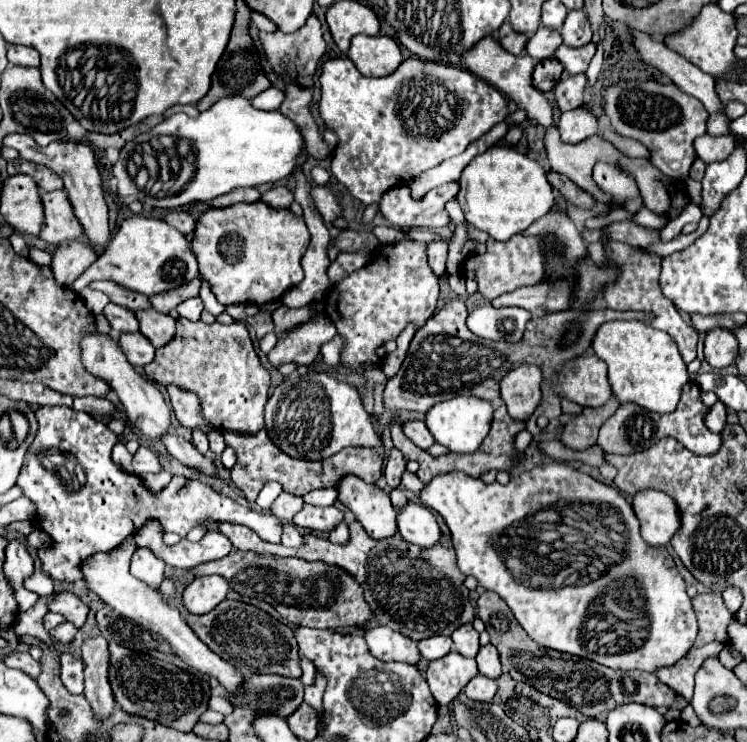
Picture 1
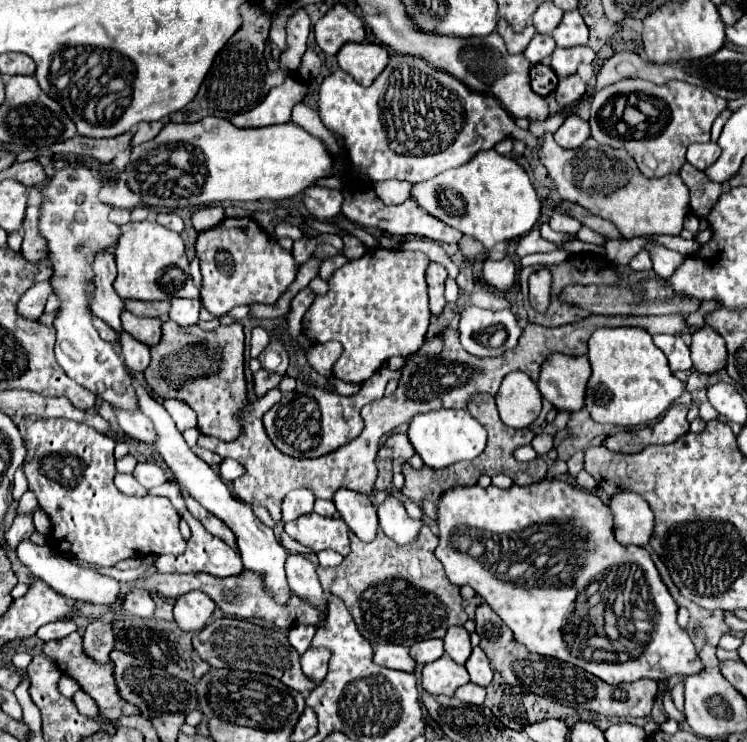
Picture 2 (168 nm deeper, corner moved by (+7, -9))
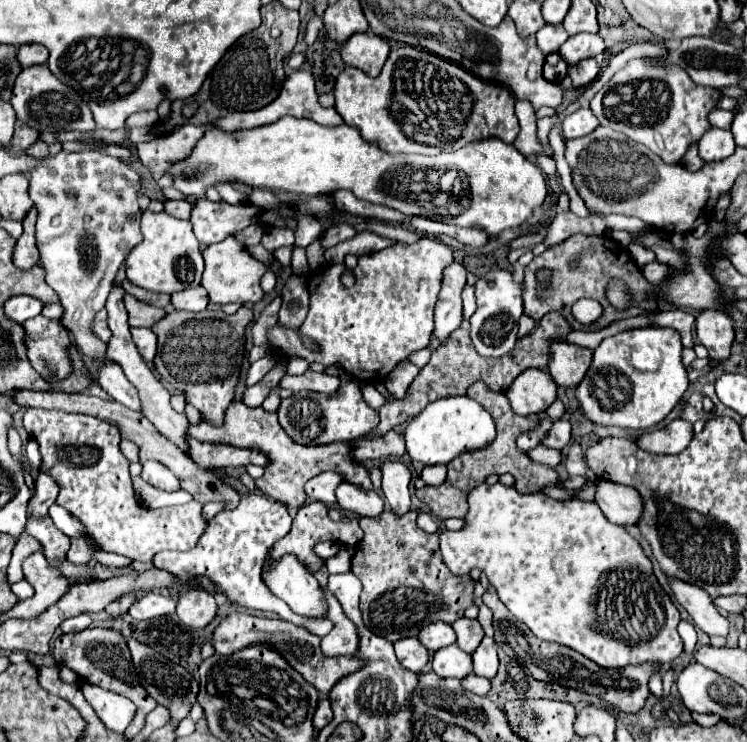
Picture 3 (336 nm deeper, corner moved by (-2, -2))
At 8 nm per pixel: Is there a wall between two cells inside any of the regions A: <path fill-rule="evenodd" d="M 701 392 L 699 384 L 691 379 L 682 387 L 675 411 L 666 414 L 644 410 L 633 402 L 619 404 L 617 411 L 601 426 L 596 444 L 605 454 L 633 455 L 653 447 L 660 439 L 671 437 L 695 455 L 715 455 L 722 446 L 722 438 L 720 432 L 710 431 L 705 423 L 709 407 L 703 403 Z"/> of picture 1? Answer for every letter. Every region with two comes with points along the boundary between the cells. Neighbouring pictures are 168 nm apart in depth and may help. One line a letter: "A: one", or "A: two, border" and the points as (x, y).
A: one

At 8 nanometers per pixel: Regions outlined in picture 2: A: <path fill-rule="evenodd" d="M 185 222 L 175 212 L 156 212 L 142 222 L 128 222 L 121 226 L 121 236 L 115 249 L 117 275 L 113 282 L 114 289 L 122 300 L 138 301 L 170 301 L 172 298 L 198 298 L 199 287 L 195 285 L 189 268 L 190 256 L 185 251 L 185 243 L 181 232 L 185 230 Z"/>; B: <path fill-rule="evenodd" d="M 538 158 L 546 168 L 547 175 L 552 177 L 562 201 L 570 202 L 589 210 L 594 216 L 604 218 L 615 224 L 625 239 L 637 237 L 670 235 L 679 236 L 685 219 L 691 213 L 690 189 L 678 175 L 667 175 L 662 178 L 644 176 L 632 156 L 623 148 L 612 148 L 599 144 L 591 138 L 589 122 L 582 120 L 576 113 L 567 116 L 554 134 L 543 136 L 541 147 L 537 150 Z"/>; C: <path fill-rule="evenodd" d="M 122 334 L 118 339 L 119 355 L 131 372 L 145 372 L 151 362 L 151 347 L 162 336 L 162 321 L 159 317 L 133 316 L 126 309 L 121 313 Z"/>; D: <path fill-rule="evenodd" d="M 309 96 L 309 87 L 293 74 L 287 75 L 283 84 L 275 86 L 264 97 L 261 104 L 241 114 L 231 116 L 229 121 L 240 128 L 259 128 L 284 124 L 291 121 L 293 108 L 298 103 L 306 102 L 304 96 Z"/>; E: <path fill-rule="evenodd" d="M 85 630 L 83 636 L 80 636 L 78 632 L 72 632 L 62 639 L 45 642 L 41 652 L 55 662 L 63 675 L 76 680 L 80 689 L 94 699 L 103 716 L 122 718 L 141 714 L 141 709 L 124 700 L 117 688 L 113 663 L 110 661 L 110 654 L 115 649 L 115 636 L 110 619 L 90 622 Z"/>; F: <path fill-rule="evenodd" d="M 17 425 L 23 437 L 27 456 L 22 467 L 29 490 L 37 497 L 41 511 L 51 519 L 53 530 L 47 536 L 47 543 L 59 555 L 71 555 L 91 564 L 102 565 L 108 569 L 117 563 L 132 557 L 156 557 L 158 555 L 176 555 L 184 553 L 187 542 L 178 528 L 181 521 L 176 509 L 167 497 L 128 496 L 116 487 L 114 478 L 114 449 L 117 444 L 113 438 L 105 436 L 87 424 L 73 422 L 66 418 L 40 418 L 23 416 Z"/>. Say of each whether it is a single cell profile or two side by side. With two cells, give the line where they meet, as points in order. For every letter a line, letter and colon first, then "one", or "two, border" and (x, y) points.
A: two, border (153, 217), (162, 225), (179, 234)
B: two, border (553, 134), (552, 137), (564, 148), (576, 148), (588, 136), (590, 137)
C: two, border (123, 331), (126, 331), (150, 347)
D: one
E: two, border (83, 636), (82, 646), (90, 657), (99, 662), (109, 661)
F: one

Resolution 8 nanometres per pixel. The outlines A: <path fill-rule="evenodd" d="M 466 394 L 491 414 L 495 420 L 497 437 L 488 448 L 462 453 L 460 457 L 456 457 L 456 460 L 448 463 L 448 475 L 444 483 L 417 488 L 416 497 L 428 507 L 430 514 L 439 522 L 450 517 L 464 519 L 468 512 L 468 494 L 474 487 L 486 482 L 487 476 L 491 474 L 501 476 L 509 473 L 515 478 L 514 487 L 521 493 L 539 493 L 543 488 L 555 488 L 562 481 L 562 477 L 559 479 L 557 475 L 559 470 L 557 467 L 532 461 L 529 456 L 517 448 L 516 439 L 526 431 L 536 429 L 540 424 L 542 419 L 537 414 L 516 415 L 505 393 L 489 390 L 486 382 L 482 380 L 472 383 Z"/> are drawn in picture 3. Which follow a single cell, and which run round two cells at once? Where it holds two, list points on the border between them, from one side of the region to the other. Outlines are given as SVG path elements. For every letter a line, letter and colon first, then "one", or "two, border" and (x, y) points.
A: one

